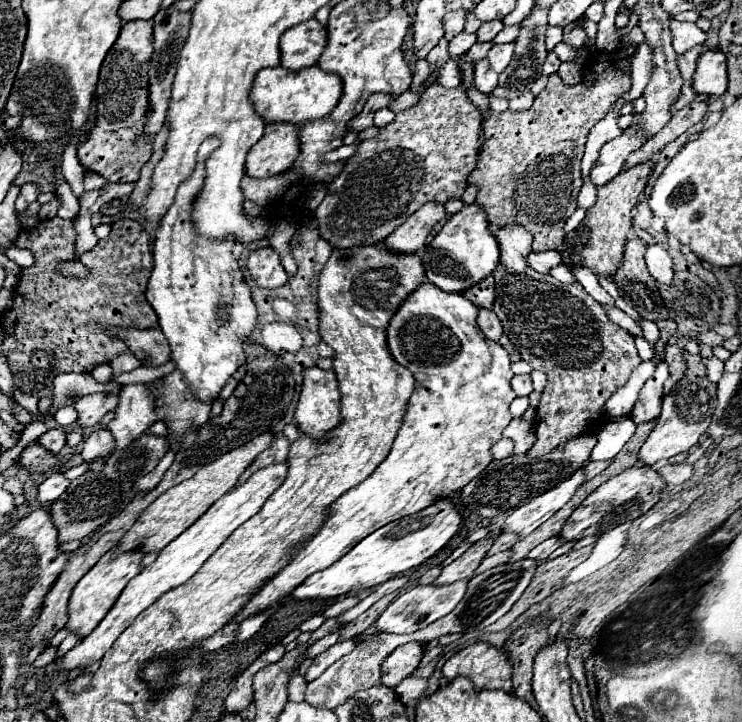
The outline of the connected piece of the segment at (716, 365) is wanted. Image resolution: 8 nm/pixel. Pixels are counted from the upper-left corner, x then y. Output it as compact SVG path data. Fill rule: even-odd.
M704 358L704 364L706 364L706 368L708 368L708 380L712 382L712 384L718 384L718 380L722 378L722 372L724 372L724 364L718 360L718 358L710 358L710 360L706 360Z

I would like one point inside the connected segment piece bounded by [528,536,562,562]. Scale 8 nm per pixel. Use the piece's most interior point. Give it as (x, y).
(542, 551)

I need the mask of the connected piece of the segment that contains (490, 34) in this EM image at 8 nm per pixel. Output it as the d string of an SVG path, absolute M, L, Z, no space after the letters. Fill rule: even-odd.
M490 20L490 22L484 22L484 24L478 28L478 42L492 40L502 28L504 28L504 22L502 22L502 20Z

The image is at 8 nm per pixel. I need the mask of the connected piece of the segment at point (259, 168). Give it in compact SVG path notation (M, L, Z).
M266 124L264 136L246 156L246 174L252 178L270 178L292 168L298 158L298 128L292 124Z

